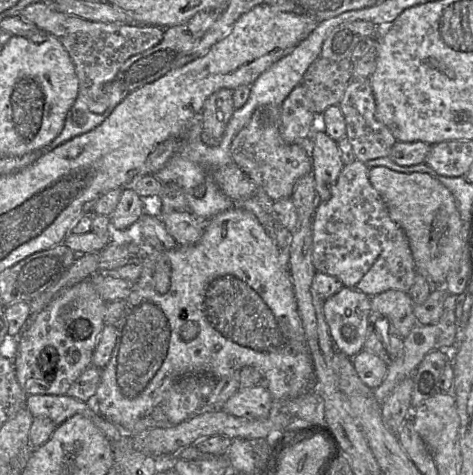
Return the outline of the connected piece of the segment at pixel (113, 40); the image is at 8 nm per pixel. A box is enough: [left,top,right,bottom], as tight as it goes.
[20,1,164,113]

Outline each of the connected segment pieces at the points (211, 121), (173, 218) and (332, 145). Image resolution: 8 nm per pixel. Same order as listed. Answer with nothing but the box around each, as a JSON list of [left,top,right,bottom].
[[201,89,234,146],[159,212,203,246],[309,127,344,201]]

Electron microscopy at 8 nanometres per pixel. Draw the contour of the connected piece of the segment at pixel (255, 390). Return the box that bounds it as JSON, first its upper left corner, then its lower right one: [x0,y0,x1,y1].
[222,383,273,418]

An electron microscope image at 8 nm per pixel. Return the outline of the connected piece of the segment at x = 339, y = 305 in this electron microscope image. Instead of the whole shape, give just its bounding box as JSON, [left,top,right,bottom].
[323,286,372,358]

